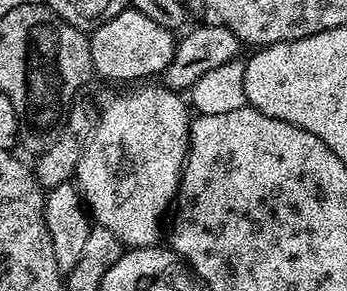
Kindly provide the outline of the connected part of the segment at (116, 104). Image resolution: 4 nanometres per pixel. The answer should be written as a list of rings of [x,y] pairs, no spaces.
[[[140,84],[128,88],[108,107],[100,110],[100,123],[91,131],[80,163],[76,169],[75,185],[80,187],[80,197],[90,211],[95,225],[110,228],[125,247],[155,246],[160,239],[160,221],[169,213],[180,189],[180,173],[188,158],[188,127],[190,106],[179,93],[162,84]]]

